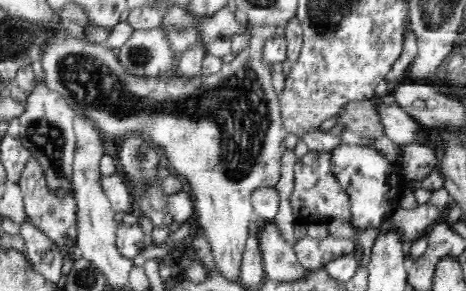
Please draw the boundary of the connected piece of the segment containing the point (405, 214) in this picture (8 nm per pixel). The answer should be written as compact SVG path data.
M428 202L416 204L411 209L397 207L390 213L388 219L397 228L403 241L415 241L423 237L426 228L436 224L443 214L444 211Z

